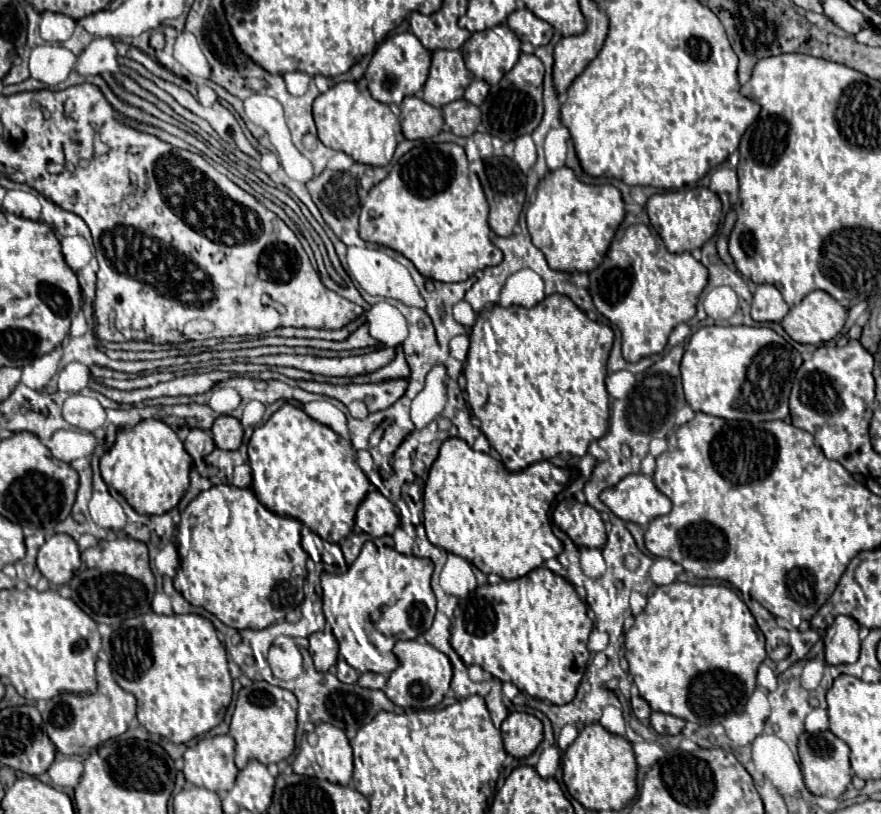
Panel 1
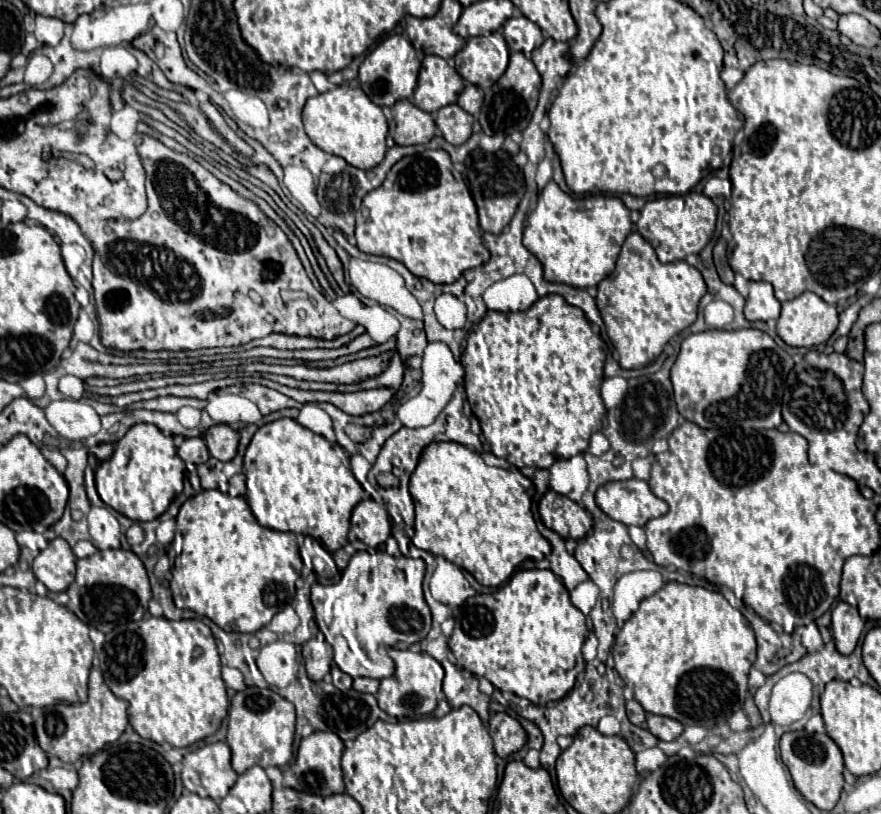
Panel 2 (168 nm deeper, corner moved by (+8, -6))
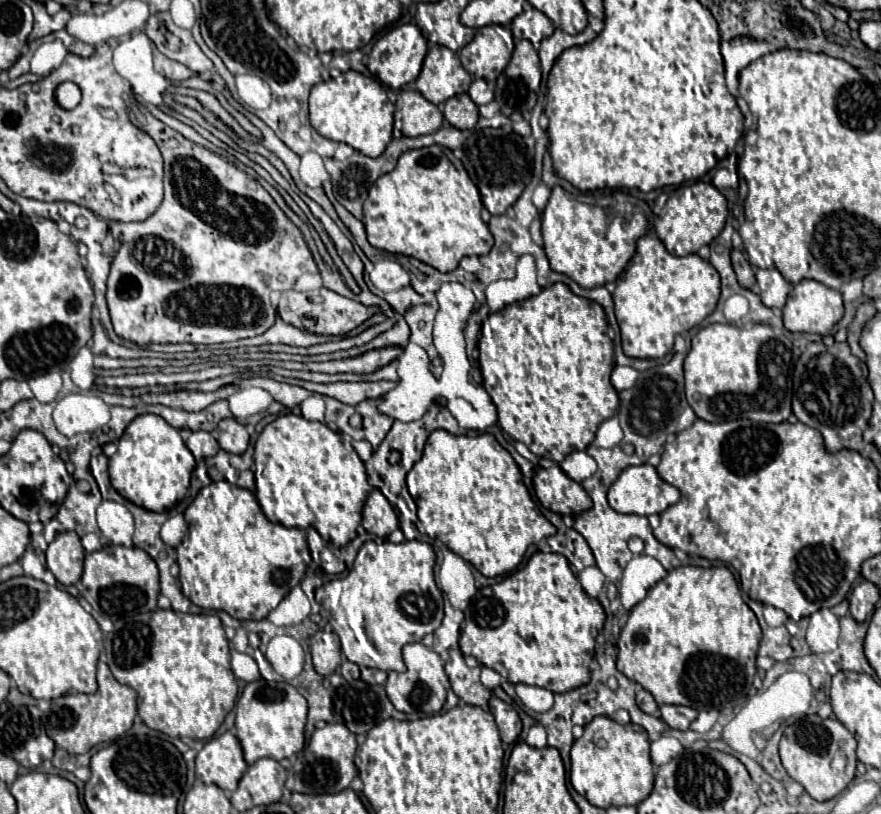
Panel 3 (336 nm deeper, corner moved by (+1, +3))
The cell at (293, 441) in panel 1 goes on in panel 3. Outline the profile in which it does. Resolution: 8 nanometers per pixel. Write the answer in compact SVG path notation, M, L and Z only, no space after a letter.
M297 414L279 416L267 424L255 444L255 496L265 516L289 528L311 526L333 546L351 542L371 486L350 440L323 422L309 422Z

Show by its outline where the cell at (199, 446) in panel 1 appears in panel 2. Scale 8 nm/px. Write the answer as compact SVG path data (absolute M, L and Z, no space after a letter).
M196 437L196 439L184 439L184 443L178 447L178 455L182 457L182 461L194 463L194 465L206 463L208 457L210 457L208 447L206 447L206 443L204 443L202 437Z

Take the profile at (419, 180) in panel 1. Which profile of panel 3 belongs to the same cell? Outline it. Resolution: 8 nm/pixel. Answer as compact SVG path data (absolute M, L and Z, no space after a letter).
M429 146L401 154L395 170L379 176L379 180L369 190L369 198L363 204L363 224L371 246L395 254L413 256L437 268L439 272L451 272L459 266L461 258L483 256L493 246L493 236L487 224L481 220L481 208L481 196L471 178L457 172L441 146Z

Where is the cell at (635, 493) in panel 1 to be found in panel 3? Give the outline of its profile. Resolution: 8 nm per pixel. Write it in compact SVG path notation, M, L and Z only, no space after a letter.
M641 464L641 466L629 466L625 468L619 478L613 482L613 486L609 488L609 506L615 512L621 514L639 514L639 516L651 516L651 514L661 514L665 508L673 506L675 502L679 502L681 492L667 484L665 480L659 478L657 470L651 464Z

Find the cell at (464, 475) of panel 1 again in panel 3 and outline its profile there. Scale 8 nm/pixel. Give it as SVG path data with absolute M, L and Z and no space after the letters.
M447 430L431 432L421 460L407 474L407 486L417 504L417 516L423 522L425 532L431 538L439 538L451 552L463 556L463 560L471 562L483 576L493 578L515 570L531 544L555 534L555 526L541 514L525 488L519 466L511 454L499 446L493 434L455 436Z

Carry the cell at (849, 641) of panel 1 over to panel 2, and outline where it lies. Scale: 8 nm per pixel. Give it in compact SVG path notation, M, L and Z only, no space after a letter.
M838 603L836 609L832 611L832 623L830 623L836 651L842 655L852 653L860 639L862 627L864 621L858 615L858 611L848 603Z

